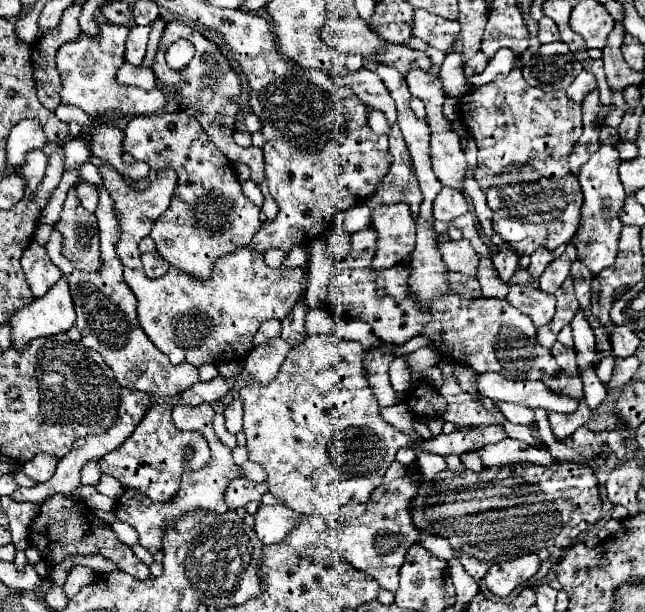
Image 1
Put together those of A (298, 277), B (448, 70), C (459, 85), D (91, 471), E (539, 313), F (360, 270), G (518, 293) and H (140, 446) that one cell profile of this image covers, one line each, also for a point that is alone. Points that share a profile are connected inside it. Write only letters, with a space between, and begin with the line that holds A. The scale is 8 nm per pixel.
A
B C
D
E G
F
H

